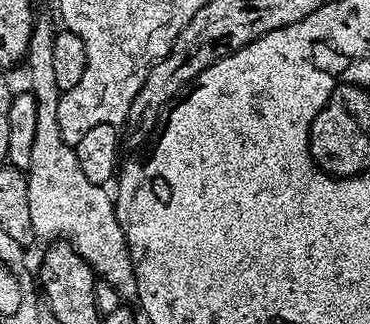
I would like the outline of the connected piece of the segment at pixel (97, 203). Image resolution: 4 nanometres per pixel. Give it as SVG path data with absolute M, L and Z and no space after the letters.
M38 18L23 60L24 66L29 66L28 90L37 102L35 145L31 145L31 165L27 169L31 225L42 240L68 243L85 258L94 273L114 287L122 300L129 301L137 294L137 274L133 271L123 229L119 229L113 208L114 196L110 192L108 195L102 184L87 181L83 169L79 169L76 150L69 147L59 133L57 102L61 100L61 90L55 85L53 49L55 26L49 19Z

